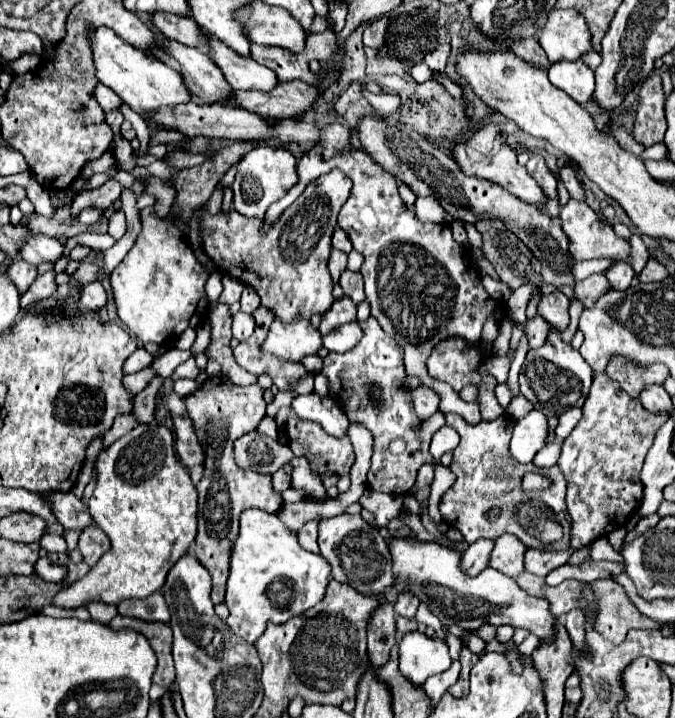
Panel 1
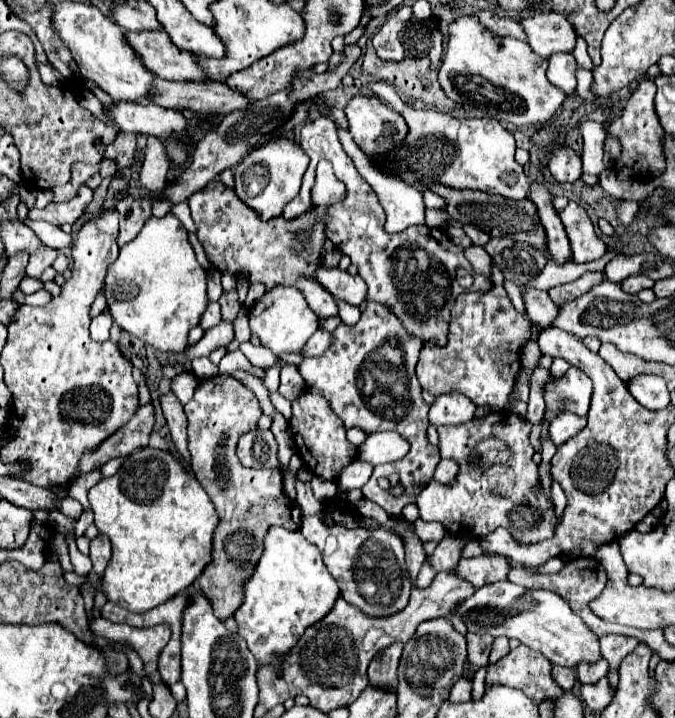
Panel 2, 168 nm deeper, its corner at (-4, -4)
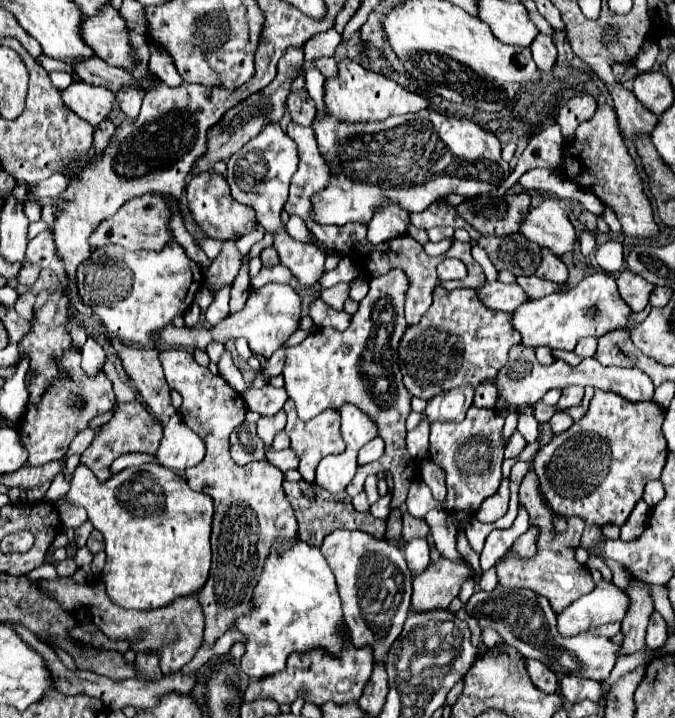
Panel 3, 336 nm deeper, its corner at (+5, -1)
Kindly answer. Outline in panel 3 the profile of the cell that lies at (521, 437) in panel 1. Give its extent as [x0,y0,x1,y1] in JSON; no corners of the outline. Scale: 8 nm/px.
[480,507,529,570]

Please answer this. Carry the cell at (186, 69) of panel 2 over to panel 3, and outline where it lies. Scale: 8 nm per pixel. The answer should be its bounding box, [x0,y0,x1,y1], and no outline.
[80,7,134,67]

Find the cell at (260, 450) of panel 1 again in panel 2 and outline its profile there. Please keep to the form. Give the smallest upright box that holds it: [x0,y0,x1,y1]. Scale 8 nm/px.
[237,430,281,468]

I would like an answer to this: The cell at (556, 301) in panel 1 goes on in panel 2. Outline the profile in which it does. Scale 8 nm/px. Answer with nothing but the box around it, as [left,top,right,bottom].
[523,288,557,328]

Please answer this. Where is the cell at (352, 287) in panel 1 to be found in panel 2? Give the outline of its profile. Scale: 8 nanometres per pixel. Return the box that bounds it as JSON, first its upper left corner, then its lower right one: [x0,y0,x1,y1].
[315,268,367,306]

